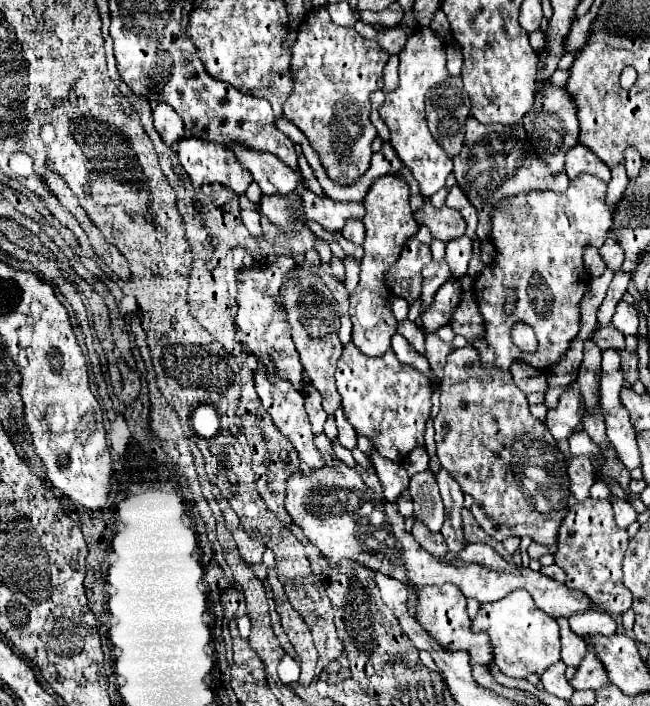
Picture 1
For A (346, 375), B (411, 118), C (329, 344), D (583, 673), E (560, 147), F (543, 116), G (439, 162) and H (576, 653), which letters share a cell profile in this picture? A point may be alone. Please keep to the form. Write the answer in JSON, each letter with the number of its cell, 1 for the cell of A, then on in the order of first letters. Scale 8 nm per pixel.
{"A":1,"B":2,"C":3,"D":4,"E":5,"F":5,"G":2,"H":6}

